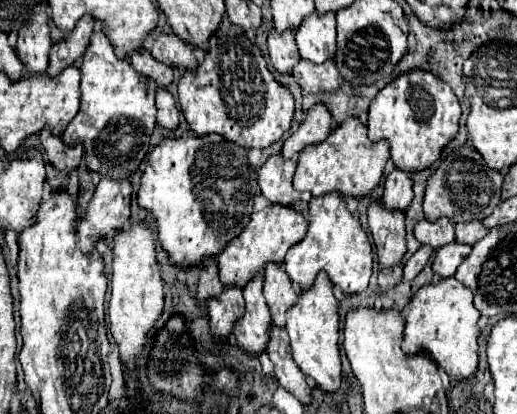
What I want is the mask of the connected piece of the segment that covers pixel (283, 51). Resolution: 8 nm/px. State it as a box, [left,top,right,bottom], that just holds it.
[268,30,300,74]

